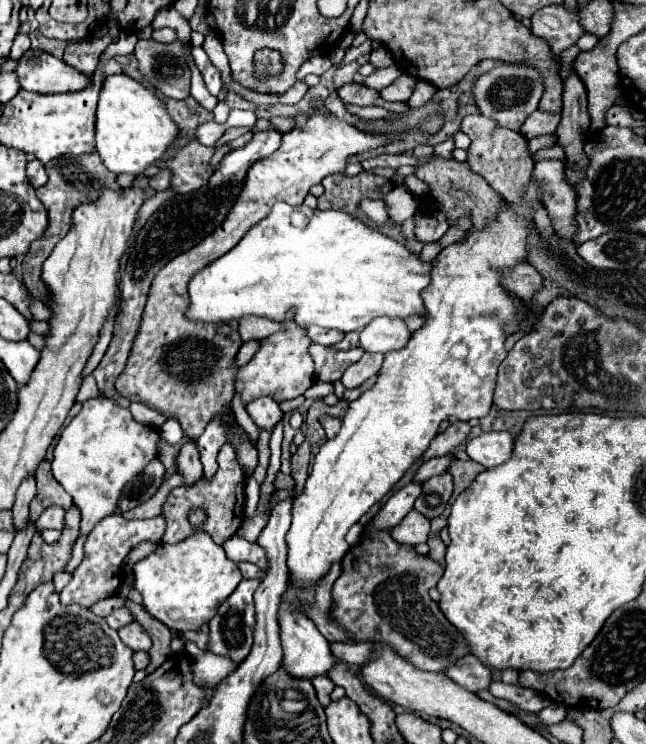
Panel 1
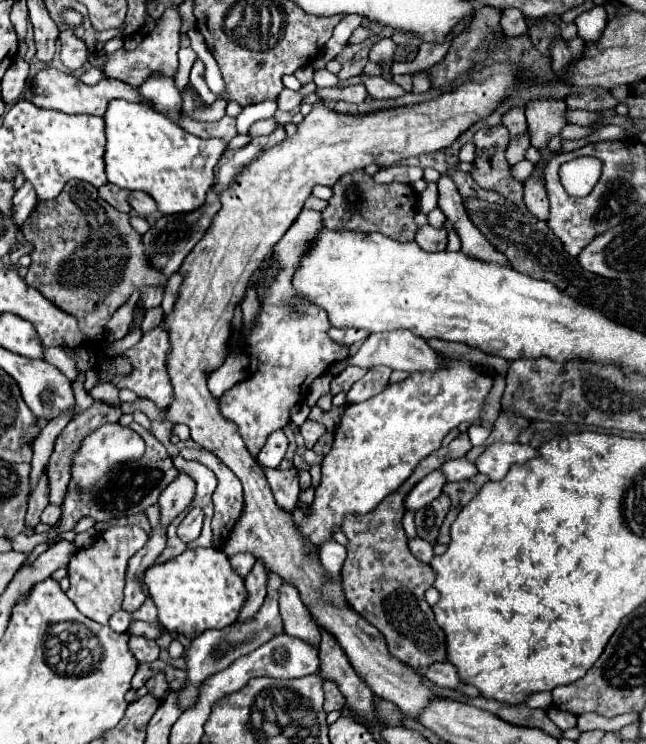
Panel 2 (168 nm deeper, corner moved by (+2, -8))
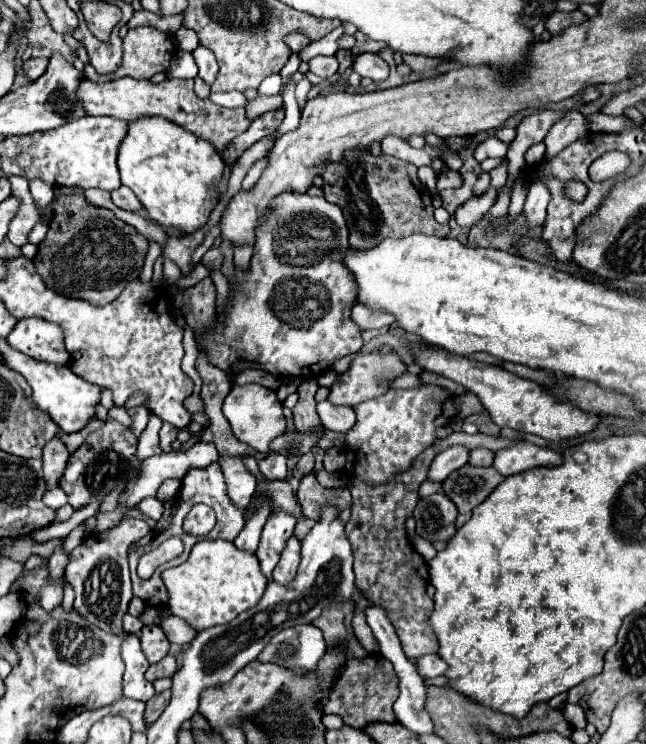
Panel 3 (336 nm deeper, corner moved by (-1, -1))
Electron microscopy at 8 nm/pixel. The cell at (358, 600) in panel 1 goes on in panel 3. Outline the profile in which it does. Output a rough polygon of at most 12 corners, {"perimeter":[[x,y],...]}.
{"perimeter":[[454,432],[382,484],[352,478],[356,586],[404,654],[438,650],[428,566],[404,522],[438,452],[522,438]]}

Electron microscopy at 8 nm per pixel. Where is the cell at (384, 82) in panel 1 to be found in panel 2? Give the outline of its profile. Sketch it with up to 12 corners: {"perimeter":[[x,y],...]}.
{"perimeter":[[351,85],[345,89],[347,103],[363,103],[367,89],[363,85]]}

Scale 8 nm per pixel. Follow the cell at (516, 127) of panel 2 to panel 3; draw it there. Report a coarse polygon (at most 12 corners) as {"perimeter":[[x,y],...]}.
{"perimeter":[[547,108],[524,118],[508,148],[508,182],[524,166],[524,152],[544,140],[564,112]]}

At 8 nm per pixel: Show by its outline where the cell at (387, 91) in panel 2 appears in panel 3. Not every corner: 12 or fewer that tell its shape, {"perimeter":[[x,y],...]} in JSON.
{"perimeter":[[358,54],[352,70],[374,82],[388,78],[378,54]]}

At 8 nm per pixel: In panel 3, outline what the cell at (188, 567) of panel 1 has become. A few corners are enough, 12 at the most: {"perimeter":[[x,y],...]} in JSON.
{"perimeter":[[200,540],[162,572],[172,614],[198,632],[258,604],[256,554]]}

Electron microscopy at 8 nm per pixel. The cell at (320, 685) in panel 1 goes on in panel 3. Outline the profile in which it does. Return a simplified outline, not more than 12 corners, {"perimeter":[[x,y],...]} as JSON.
{"perimeter":[[382,654],[348,660],[324,714],[352,728],[396,722],[398,676]]}

